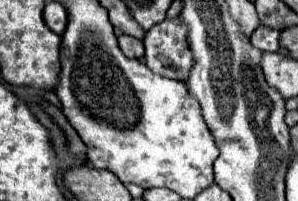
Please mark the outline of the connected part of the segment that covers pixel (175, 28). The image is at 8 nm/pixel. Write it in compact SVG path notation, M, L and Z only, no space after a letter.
M179 16L165 18L163 22L155 24L143 40L147 66L159 76L185 82L195 64L187 42L187 32L189 28Z

